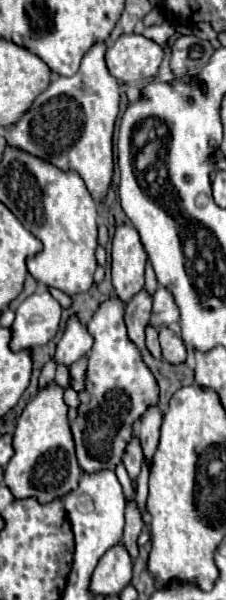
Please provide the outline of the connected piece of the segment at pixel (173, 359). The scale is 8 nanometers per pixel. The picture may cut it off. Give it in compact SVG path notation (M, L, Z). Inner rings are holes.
M162 327L160 329L160 347L162 347L162 357L168 361L168 363L184 363L188 353L186 353L186 347L180 339L180 335L176 335L172 329L168 327Z

